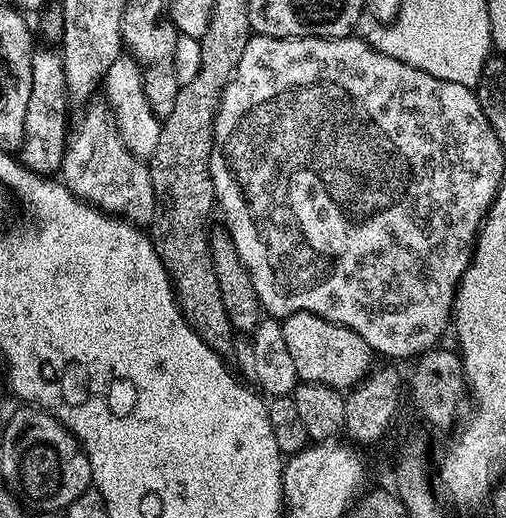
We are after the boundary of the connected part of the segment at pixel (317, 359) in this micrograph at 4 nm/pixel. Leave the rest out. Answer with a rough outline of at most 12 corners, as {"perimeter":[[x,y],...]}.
{"perimeter":[[308,310],[280,327],[301,382],[347,392],[373,369],[358,332]]}

